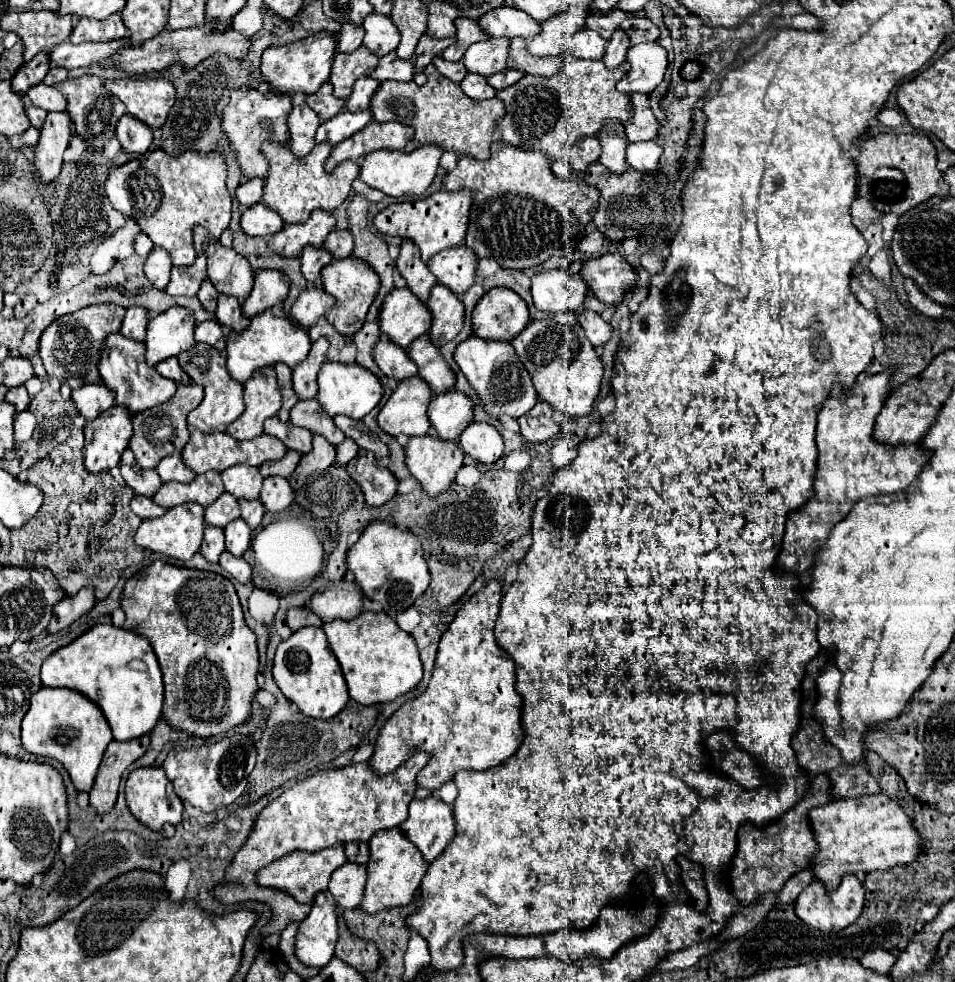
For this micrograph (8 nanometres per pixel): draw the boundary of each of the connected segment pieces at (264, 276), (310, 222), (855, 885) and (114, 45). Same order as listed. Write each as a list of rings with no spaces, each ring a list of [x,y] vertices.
[[[266,268],[262,272],[256,272],[252,294],[242,304],[244,316],[252,318],[270,306],[284,302],[288,296],[288,290],[290,290],[290,278],[282,276],[282,272],[274,272]]]
[[[314,210],[312,216],[310,216],[304,224],[290,224],[290,226],[286,224],[278,234],[270,236],[270,238],[268,238],[268,246],[270,246],[274,252],[278,252],[280,256],[300,256],[302,248],[308,246],[308,244],[312,244],[312,246],[316,246],[316,248],[318,248],[318,246],[322,248],[326,236],[328,236],[334,228],[336,228],[336,220],[334,220],[334,216],[332,216],[330,212],[326,212],[326,210]]]
[[[846,874],[840,882],[840,886],[834,892],[826,892],[826,886],[822,882],[812,882],[810,886],[806,886],[802,890],[802,894],[798,896],[798,900],[794,902],[794,910],[796,916],[806,922],[808,926],[822,930],[822,932],[830,932],[830,930],[842,930],[850,924],[856,922],[856,918],[860,916],[864,908],[864,886],[862,882],[854,876],[854,874]]]
[[[112,40],[110,44],[58,44],[54,46],[54,50],[50,52],[50,62],[54,62],[56,66],[64,66],[64,68],[82,68],[82,66],[92,66],[92,64],[102,64],[102,60],[106,60],[106,56],[114,56],[114,52],[118,52],[118,48],[126,46],[128,40]]]

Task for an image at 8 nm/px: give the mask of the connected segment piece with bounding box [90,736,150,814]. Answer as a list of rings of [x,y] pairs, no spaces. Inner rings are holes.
[[[138,736],[138,740],[126,740],[126,742],[112,740],[108,744],[102,764],[98,768],[94,788],[90,790],[90,806],[96,812],[106,814],[114,808],[124,770],[146,752],[148,742],[150,742],[148,736]]]

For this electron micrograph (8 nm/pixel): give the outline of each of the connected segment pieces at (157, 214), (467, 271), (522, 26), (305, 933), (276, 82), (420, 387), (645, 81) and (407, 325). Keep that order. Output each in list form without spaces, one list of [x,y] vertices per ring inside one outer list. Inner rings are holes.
[[[152,150],[148,158],[142,156],[118,168],[110,168],[106,180],[106,196],[116,210],[138,222],[154,246],[164,248],[172,256],[174,266],[190,266],[194,262],[196,250],[192,246],[192,228],[196,224],[204,226],[214,238],[220,238],[222,230],[226,230],[230,224],[232,198],[226,188],[226,160],[222,160],[218,152],[184,152],[180,156],[170,156],[162,150]]]
[[[464,244],[446,248],[428,262],[428,268],[438,278],[438,282],[456,294],[464,294],[474,284],[476,266],[478,256],[474,256],[474,252],[470,252],[470,248]]]
[[[498,6],[484,16],[478,18],[478,24],[490,34],[490,36],[522,36],[526,40],[534,38],[540,32],[540,24],[528,16],[526,12],[510,6]]]
[[[328,890],[316,894],[310,914],[300,922],[296,956],[306,966],[326,966],[338,942],[338,904]]]
[[[318,32],[314,36],[308,36],[306,40],[296,40],[294,44],[284,46],[270,46],[262,54],[262,74],[282,94],[294,94],[294,92],[316,92],[330,76],[332,60],[336,54],[336,38],[334,34]]]
[[[420,376],[402,380],[378,414],[380,428],[390,436],[428,434],[430,420],[426,416],[426,410],[430,400],[432,400],[430,386]]]
[[[658,42],[638,44],[638,46],[630,46],[628,62],[632,68],[616,84],[616,88],[626,94],[634,94],[634,92],[650,94],[664,80],[668,66],[668,52]]]
[[[394,288],[380,310],[380,330],[388,334],[392,342],[408,348],[412,340],[430,330],[430,310],[408,288]]]

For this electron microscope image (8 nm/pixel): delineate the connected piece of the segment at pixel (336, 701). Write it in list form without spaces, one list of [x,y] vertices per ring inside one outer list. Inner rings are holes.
[[[304,626],[280,642],[274,658],[274,680],[282,694],[312,718],[332,718],[348,702],[348,688],[340,664],[332,656],[324,630],[316,626]]]

